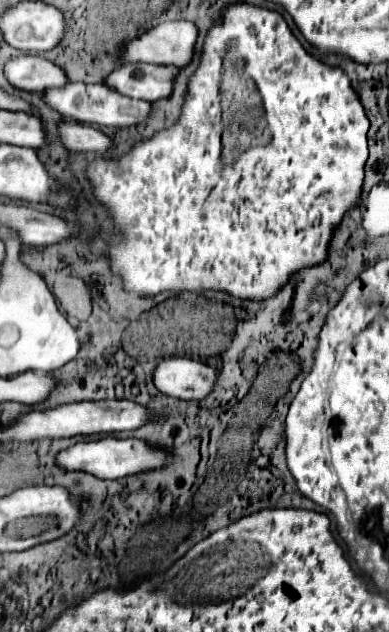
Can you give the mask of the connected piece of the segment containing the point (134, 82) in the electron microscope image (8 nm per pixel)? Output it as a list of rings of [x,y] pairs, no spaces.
[[[129,63],[105,77],[105,85],[117,89],[121,95],[143,101],[157,101],[169,97],[173,91],[173,79],[177,67],[151,65],[151,63]]]

